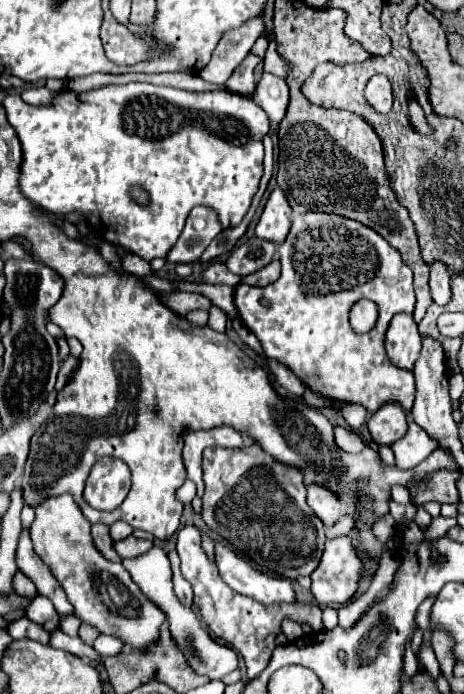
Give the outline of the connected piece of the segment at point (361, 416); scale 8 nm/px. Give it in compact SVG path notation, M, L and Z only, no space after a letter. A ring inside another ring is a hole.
M347 403L340 411L352 429L358 429L365 423L367 410L361 405Z

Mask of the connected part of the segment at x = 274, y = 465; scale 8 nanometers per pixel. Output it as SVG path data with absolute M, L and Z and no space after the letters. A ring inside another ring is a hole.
M258 444L238 450L206 448L202 480L202 520L212 532L250 556L258 570L296 580L298 576L310 576L318 568L326 542L324 524L306 504L300 468L278 462Z

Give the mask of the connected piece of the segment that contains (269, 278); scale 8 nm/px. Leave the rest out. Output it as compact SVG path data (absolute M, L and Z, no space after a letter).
M272 260L268 266L264 266L262 270L258 272L252 272L248 276L242 278L244 284L248 286L258 286L258 288L264 288L268 284L272 284L276 278L280 278L280 262L278 260Z

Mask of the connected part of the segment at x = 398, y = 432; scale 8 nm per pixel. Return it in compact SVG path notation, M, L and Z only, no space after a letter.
M386 404L368 420L370 436L378 446L392 446L406 434L406 428L406 412L400 408L400 404Z

